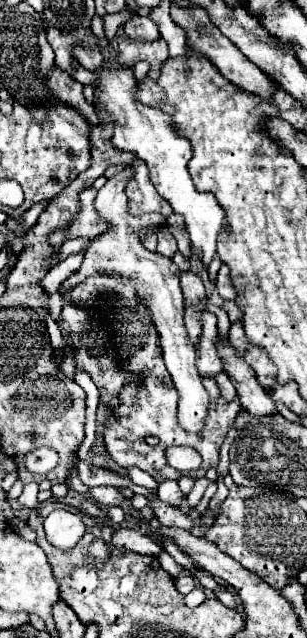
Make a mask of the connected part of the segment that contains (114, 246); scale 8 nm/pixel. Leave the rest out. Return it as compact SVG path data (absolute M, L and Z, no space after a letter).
M129 168L121 170L113 178L109 178L107 184L99 190L99 194L95 198L95 208L99 210L99 214L105 220L109 220L113 224L113 228L109 228L107 234L101 234L99 238L95 238L91 242L79 272L73 274L69 280L65 280L59 292L63 294L65 290L73 288L73 284L79 284L87 276L95 276L95 274L121 276L121 278L137 284L137 294L139 294L139 298L143 298L143 302L147 304L147 308L151 312L153 324L157 326L157 332L159 332L159 344L163 350L165 366L173 378L177 392L179 392L179 414L177 416L181 422L181 428L185 428L189 432L197 432L197 430L201 430L201 426L205 426L209 394L201 384L201 378L199 378L199 372L195 366L195 350L187 338L187 328L183 322L183 294L181 294L181 286L179 286L181 270L177 268L177 264L173 260L167 260L161 254L145 250L143 244L139 242L141 228L150 227L156 232L160 231L166 225L166 218L159 213L148 213L142 218L129 214L125 186L131 180L131 176L133 176L133 172Z

